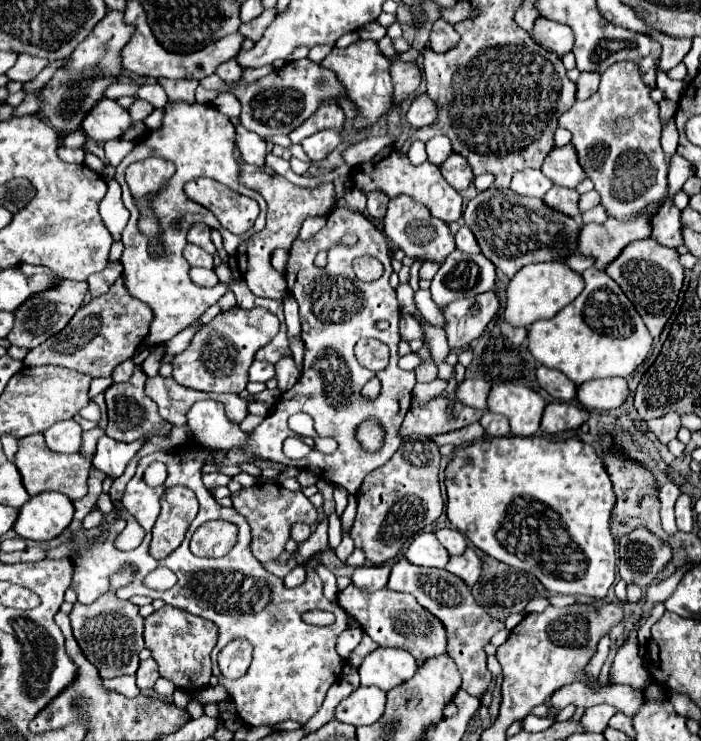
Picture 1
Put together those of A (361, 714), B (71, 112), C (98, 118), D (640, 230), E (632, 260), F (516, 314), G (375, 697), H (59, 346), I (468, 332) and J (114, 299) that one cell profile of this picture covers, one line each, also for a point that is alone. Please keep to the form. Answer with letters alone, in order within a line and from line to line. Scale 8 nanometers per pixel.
A G
B
C
D
E
F
H J
I

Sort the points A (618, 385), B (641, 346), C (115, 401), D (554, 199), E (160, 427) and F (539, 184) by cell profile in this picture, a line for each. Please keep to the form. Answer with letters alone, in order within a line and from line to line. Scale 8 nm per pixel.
A
B
C E
D
F

